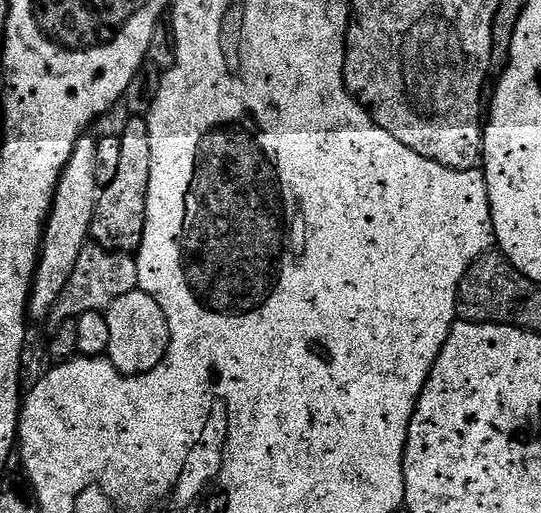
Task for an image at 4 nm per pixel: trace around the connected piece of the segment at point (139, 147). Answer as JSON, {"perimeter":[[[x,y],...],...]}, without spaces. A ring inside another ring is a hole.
{"perimeter":[[[129,116],[127,120],[124,130],[119,130],[118,133],[122,143],[122,151],[118,155],[118,175],[114,178],[114,183],[101,188],[100,198],[96,201],[90,237],[103,249],[113,249],[115,253],[131,254],[139,250],[146,231],[146,199],[150,187],[150,127],[143,116]]]}

